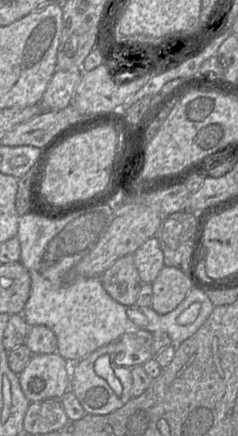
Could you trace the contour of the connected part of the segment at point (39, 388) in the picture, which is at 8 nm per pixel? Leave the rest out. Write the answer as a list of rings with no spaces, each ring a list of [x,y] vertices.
[[[58,352],[33,355],[19,374],[21,389],[30,402],[61,399],[70,389],[70,369]]]

